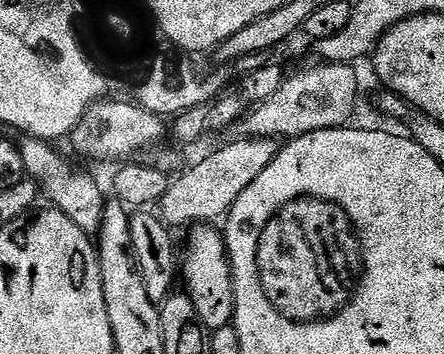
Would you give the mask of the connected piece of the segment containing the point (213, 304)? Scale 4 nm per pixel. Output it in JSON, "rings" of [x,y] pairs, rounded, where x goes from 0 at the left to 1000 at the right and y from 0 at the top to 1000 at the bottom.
{"rings":[[[448,633],[428,653],[430,675],[421,684],[421,720],[408,729],[408,797],[417,805],[417,825],[435,853],[435,870],[444,870],[448,901],[457,918],[486,932],[500,921],[523,918],[529,893],[529,839],[520,822],[520,732],[511,726],[511,686],[505,664],[484,653],[475,633]]]}

